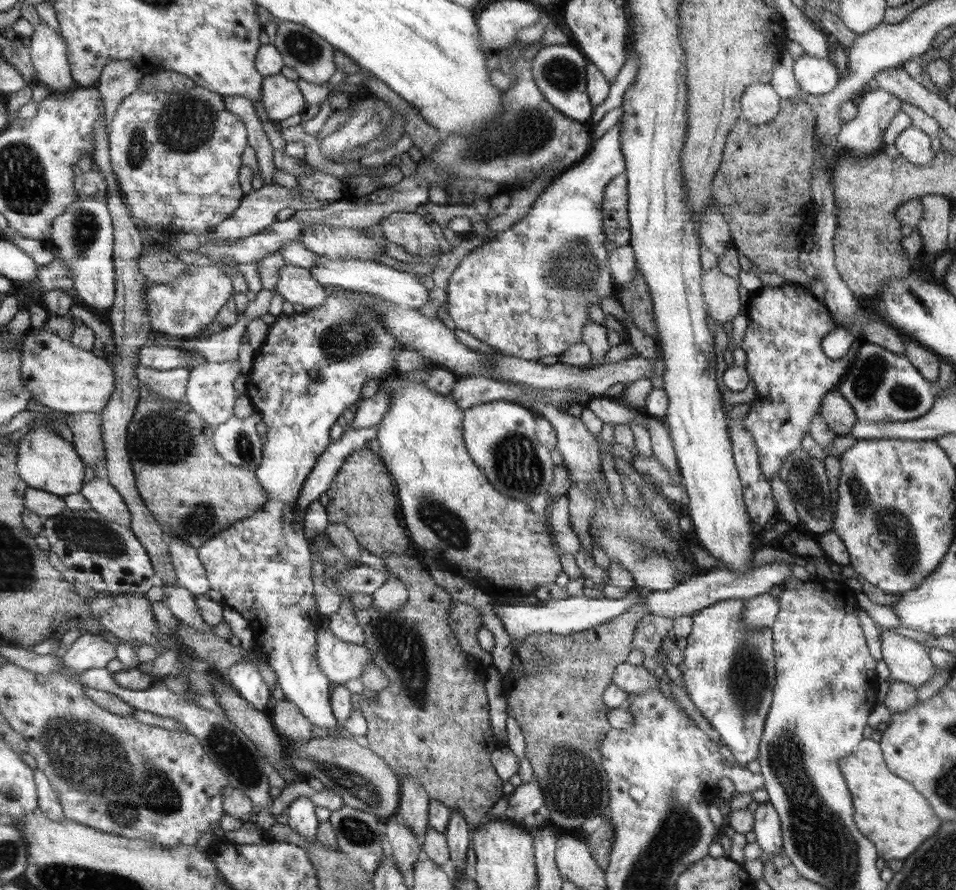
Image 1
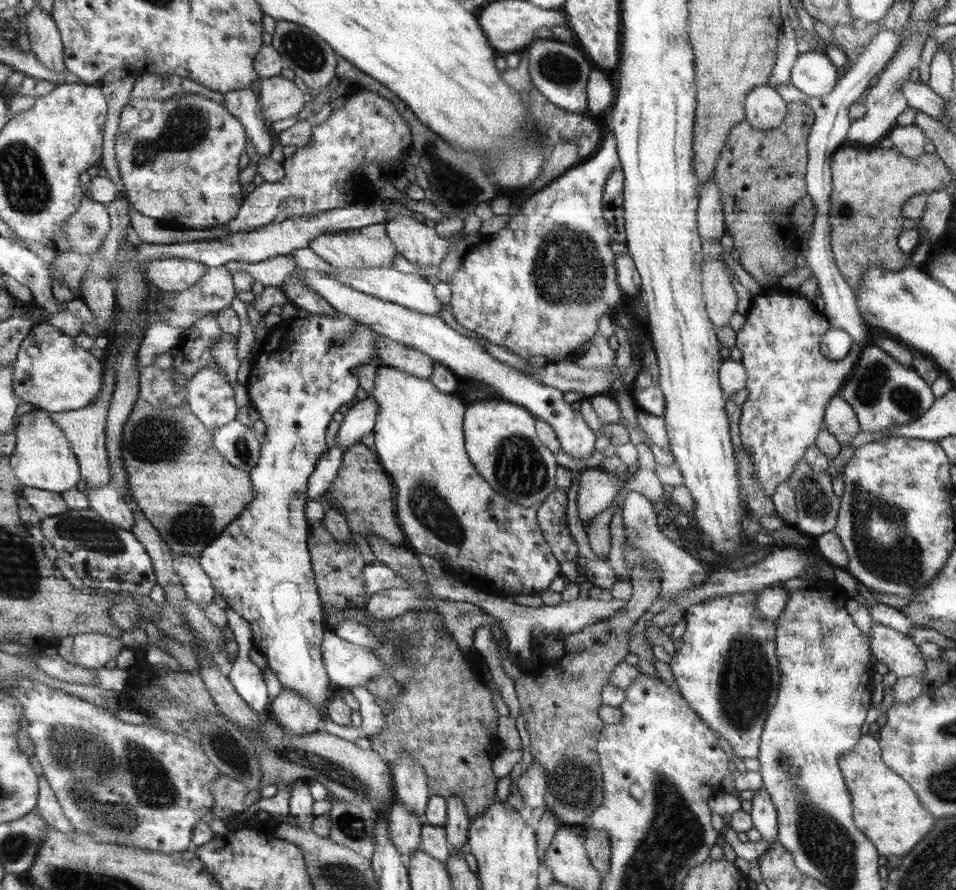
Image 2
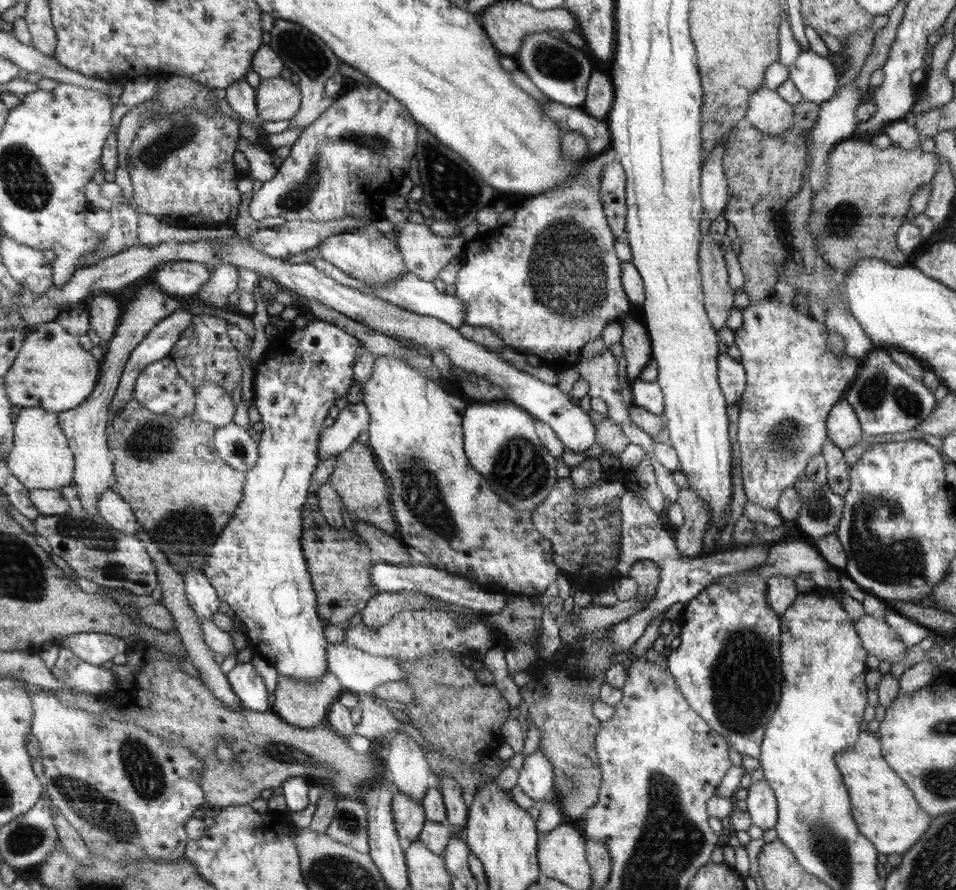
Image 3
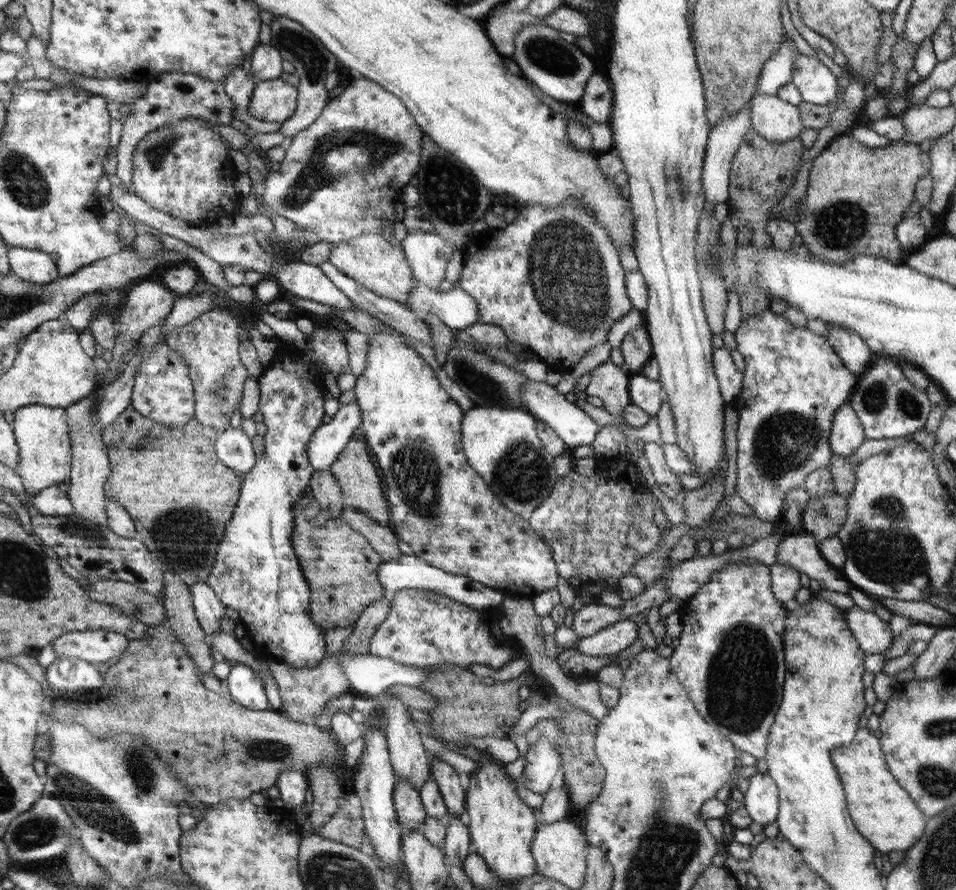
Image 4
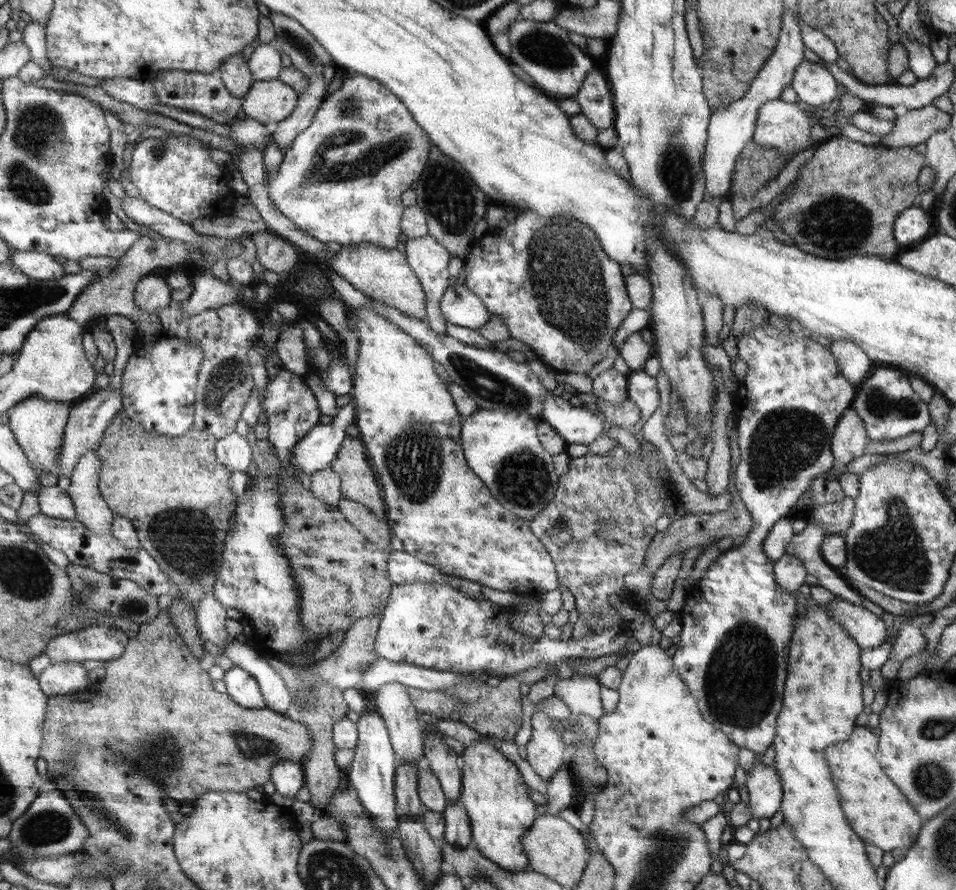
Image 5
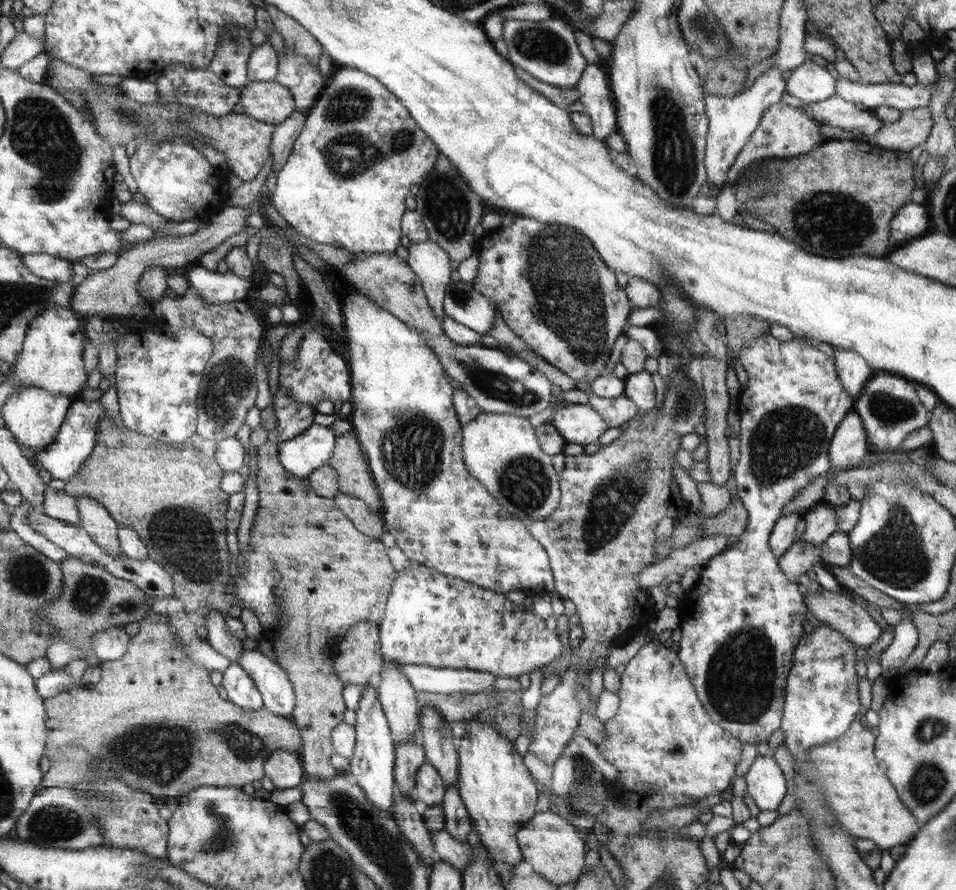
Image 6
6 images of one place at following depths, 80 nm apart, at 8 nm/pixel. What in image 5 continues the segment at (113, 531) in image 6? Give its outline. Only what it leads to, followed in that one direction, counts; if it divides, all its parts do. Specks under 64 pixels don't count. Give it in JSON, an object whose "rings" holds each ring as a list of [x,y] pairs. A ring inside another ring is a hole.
{"rings":[[[96,449],[87,450],[76,463],[67,491],[75,506],[75,519],[96,534],[104,535],[113,532],[114,514],[97,488],[100,482],[100,459]]]}

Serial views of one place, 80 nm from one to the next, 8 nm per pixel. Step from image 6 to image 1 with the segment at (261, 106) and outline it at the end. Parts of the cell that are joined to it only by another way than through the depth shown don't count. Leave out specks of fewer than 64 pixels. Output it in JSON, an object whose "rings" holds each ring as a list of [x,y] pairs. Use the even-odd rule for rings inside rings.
{"rings":[[[278,74],[264,78],[262,104],[269,120],[278,123],[294,114],[301,114],[307,103],[296,81]]]}

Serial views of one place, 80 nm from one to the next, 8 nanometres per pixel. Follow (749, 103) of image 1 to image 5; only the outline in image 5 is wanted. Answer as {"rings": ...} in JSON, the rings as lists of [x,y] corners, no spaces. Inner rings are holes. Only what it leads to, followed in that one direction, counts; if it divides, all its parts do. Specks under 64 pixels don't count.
{"rings":[[[767,100],[759,106],[753,141],[782,154],[796,154],[815,143],[810,139],[811,118],[796,103]]]}

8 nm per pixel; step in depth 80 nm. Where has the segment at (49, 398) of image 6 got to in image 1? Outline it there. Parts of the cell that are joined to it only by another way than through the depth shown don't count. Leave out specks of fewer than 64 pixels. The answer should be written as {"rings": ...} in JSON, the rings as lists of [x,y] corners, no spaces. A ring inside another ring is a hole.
{"rings":[[[35,420],[34,427],[28,430],[18,441],[18,474],[26,484],[41,491],[48,491],[64,498],[67,494],[76,494],[84,488],[85,460],[77,453],[72,442],[64,439],[55,426]]]}

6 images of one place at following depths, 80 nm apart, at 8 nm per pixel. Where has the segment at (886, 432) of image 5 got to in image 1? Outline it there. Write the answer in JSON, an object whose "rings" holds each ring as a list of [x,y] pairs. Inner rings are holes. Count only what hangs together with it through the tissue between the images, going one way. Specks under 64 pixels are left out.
{"rings":[[[871,343],[860,347],[837,390],[850,403],[860,422],[916,420],[930,412],[937,400],[932,382],[922,377],[905,355],[896,355]]]}

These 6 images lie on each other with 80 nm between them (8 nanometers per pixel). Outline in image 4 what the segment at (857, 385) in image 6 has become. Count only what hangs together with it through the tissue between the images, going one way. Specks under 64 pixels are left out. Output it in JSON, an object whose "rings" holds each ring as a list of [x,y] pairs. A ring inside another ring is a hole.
{"rings":[[[842,327],[828,328],[828,343],[832,345],[834,353],[838,355],[844,367],[859,378],[866,372],[874,358],[870,348],[862,341],[860,335]]]}

